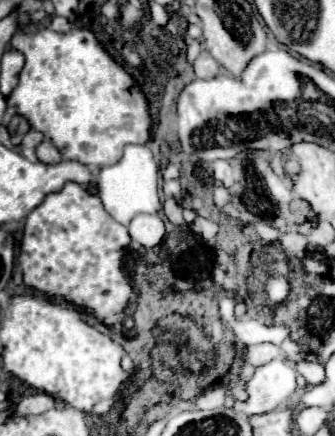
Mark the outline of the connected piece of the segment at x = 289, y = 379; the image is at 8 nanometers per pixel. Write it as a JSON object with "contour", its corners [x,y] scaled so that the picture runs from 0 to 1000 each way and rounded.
{"contour":[[[806,828],[794,837],[764,842],[758,865],[740,878],[740,920],[704,924],[710,943],[734,952],[794,947],[848,924],[884,883],[884,846],[854,837],[848,828]]]}

